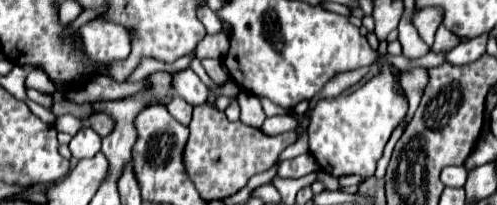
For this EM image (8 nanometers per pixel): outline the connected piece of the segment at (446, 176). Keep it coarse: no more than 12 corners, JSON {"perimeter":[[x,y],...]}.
{"perimeter":[[445,167],[441,181],[447,187],[463,187],[465,167]]}

